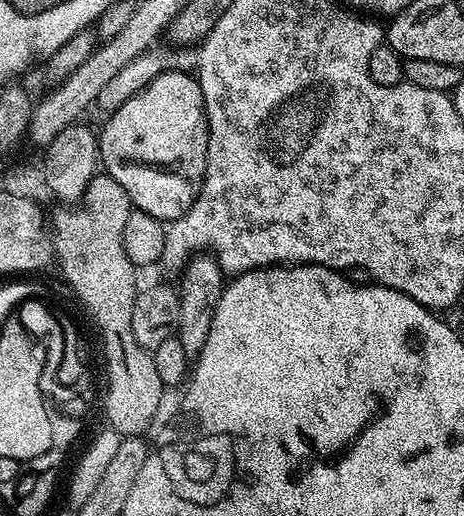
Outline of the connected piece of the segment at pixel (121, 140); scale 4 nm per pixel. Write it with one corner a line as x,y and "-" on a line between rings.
162,72
158,77
152,78
142,90
132,94
114,113
107,115
104,122
106,122
106,125
103,126
102,132
100,130
97,133
100,164
104,169
105,175
116,178
116,182
120,182
120,186
124,186
124,194
128,194
131,205
137,211
152,214
152,218
163,222
175,220
185,214
192,206
192,202
196,202
198,191
202,185
202,175
206,169
206,159
208,158
208,134
210,133
210,127
206,121
206,107
204,106
204,98
197,79
189,72

